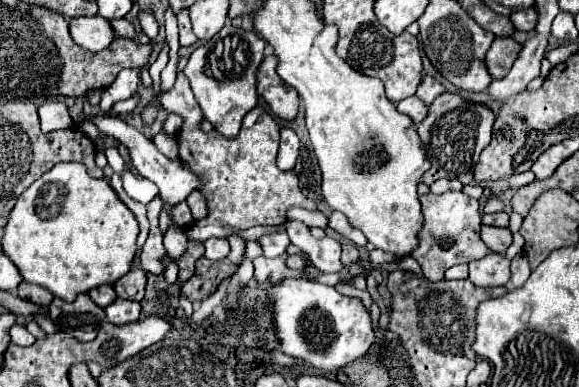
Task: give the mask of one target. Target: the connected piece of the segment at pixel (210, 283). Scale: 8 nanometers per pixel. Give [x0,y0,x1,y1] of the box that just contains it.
[179,256,237,302]

